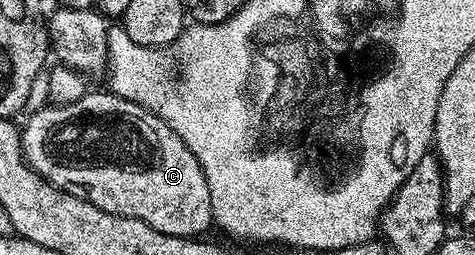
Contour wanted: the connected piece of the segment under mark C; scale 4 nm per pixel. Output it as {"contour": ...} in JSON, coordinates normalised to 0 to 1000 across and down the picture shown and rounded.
{"contour":[[[189,353],[183,357],[177,384],[168,384],[168,400],[99,416],[80,439],[61,443],[53,463],[57,467],[55,490],[48,482],[42,502],[46,522],[46,600],[55,639],[76,667],[76,682],[84,682],[109,729],[118,729],[160,776],[194,792],[194,808],[202,808],[227,839],[253,839],[261,855],[286,855],[295,871],[312,871],[312,886],[320,886],[320,902],[337,902],[337,918],[417,933],[434,918],[425,910],[446,894],[451,878],[446,808],[451,796],[438,761],[438,714],[429,698],[429,667],[421,651],[413,604],[404,604],[404,588],[396,588],[396,573],[387,573],[383,545],[339,463],[314,439],[309,424],[297,424],[286,400],[269,400],[229,353],[217,353],[217,361]]]}

